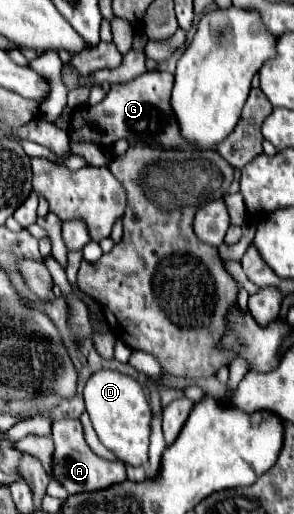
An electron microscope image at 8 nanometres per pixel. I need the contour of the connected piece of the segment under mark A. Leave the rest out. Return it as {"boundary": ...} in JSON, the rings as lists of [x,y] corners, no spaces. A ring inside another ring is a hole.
{"boundary":[[[56,420],[52,424],[52,440],[54,440],[54,454],[52,454],[52,476],[72,494],[78,492],[94,492],[106,488],[114,482],[122,482],[126,478],[126,466],[122,462],[110,462],[100,458],[90,450],[84,440],[82,422],[80,420]],[[58,468],[58,474],[56,474]]]}

